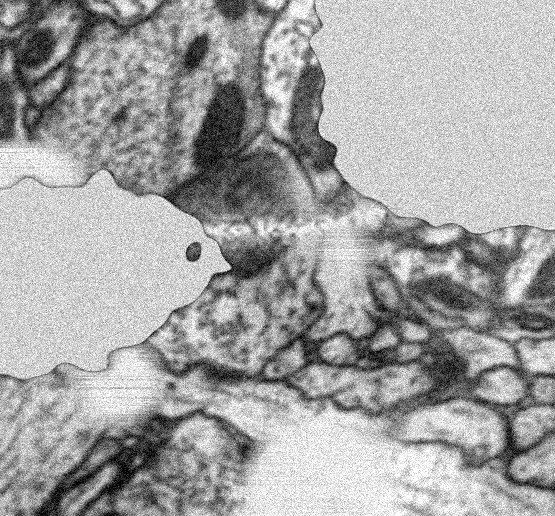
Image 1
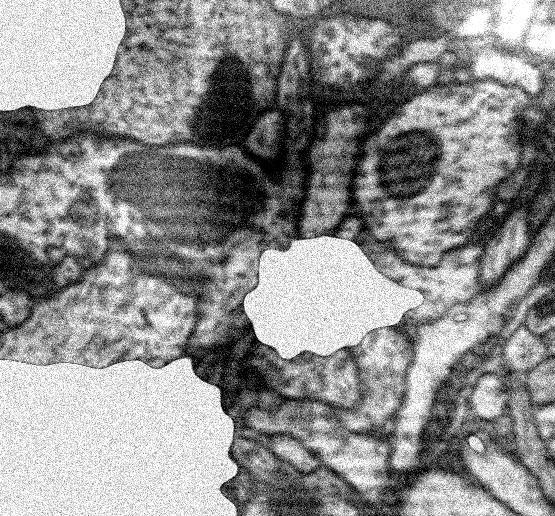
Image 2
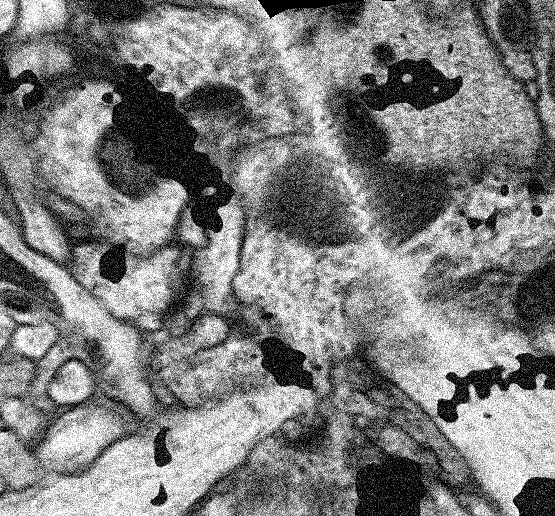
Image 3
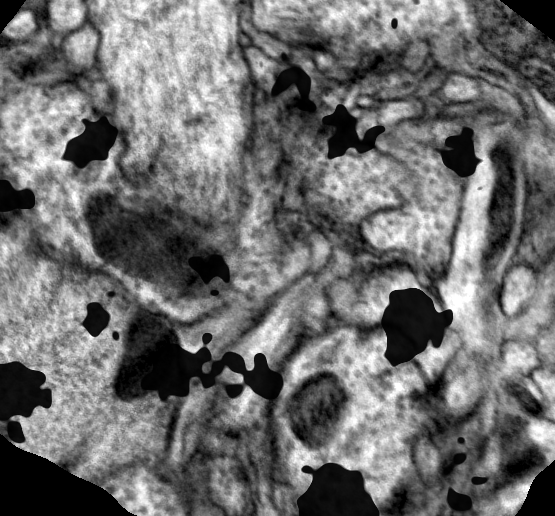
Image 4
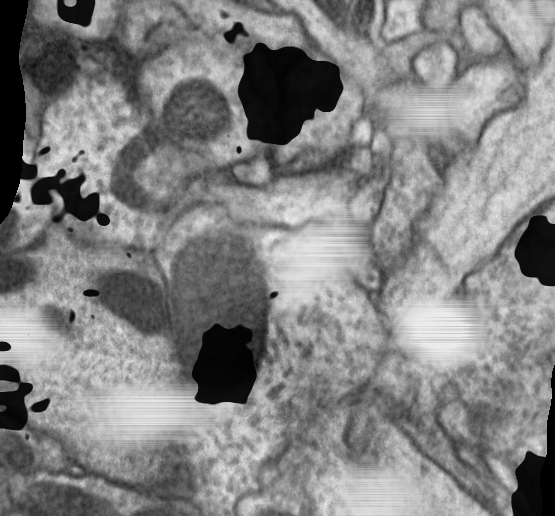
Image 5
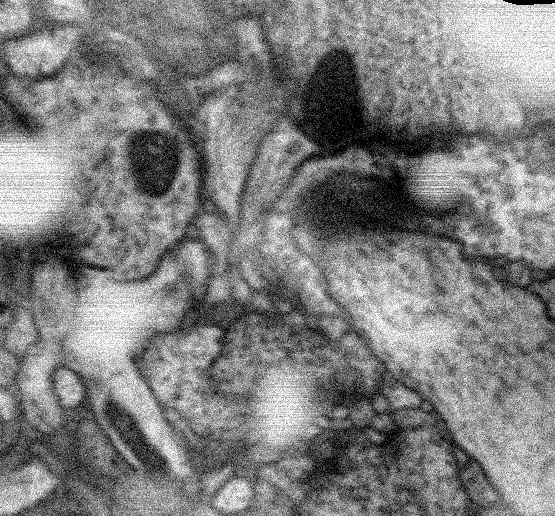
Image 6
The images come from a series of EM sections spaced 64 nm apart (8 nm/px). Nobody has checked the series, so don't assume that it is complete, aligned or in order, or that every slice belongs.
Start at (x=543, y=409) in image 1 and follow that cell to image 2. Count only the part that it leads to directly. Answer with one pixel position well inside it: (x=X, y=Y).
(x=547, y=416)

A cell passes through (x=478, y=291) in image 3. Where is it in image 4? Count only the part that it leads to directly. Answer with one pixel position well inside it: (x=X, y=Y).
(x=101, y=92)

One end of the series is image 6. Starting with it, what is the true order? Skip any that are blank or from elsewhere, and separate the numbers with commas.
6, 4, 2, 3, 5, 1

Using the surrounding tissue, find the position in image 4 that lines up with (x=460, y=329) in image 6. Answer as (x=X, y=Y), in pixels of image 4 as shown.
(x=170, y=80)

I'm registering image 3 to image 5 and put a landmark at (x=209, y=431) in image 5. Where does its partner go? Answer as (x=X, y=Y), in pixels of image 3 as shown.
(x=473, y=211)

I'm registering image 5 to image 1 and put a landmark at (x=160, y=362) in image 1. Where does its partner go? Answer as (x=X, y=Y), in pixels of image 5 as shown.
(x=352, y=398)

